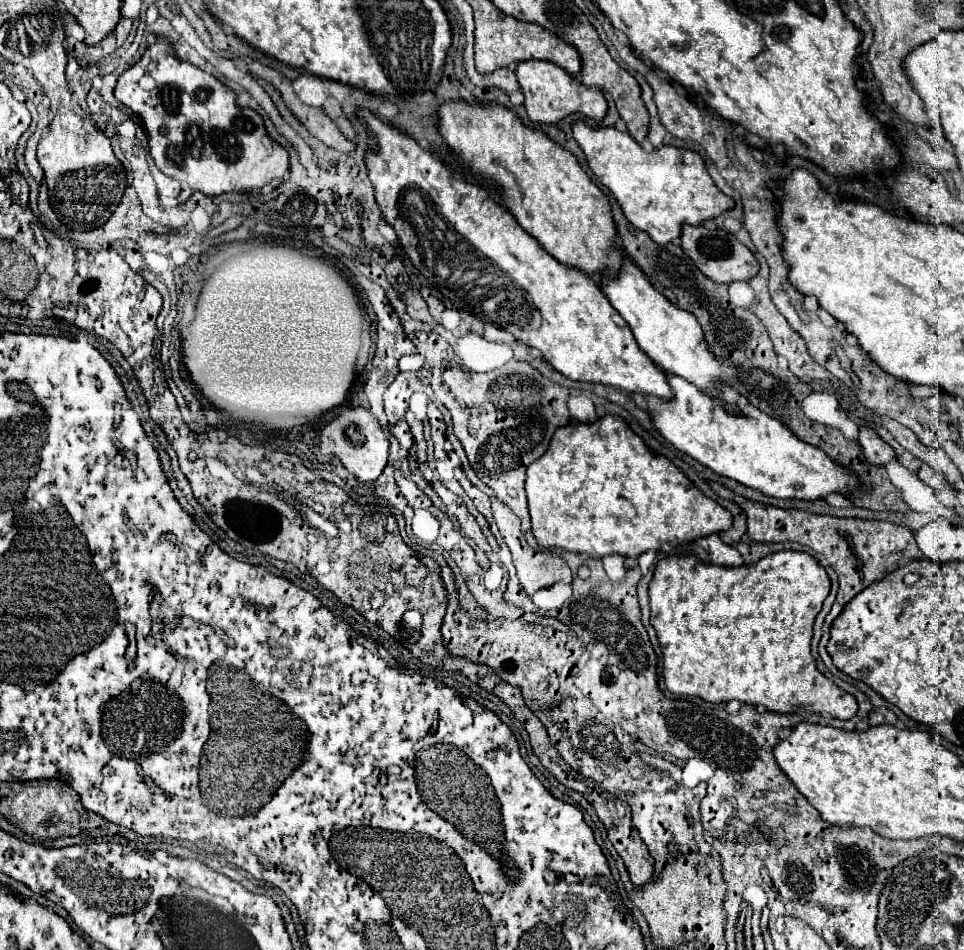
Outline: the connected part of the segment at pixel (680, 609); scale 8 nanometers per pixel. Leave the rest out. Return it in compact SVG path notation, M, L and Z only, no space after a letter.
M780 550L774 552L756 564L750 566L738 566L738 568L726 568L726 566L714 566L714 564L704 564L696 560L694 556L690 558L668 558L658 562L654 578L650 582L650 622L658 634L662 654L664 654L664 682L666 688L674 694L686 694L686 696L698 696L706 702L720 704L720 702L730 702L730 700L740 700L742 704L750 706L764 706L768 712L782 712L782 714L792 714L796 708L804 708L812 714L828 714L832 718L840 720L850 720L856 712L856 698L844 690L840 690L836 684L832 684L826 676L822 676L814 664L814 658L810 654L810 640L812 640L812 624L816 620L816 614L822 608L822 602L826 600L830 592L830 578L826 570L806 552L794 552L794 550Z

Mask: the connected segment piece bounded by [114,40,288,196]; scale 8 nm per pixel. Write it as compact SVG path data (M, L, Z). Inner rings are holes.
M156 40L144 52L144 56L118 78L118 84L114 88L114 98L140 116L148 134L150 154L158 170L178 182L186 182L192 190L200 190L208 196L218 196L232 190L262 188L270 180L282 178L288 170L288 152L278 142L268 138L260 114L250 108L240 108L236 104L234 92L226 88L220 80L200 70L198 66L176 58L172 52L166 50L172 50L170 42ZM142 76L154 78L156 86L152 90L142 90L138 86L138 80Z

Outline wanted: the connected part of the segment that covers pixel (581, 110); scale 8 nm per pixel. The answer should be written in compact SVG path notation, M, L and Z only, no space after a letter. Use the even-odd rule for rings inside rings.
M526 60L516 64L516 78L520 82L522 94L524 94L524 106L528 112L528 118L542 124L556 124L568 114L584 114L592 120L602 120L606 114L606 100L600 88L588 88L580 84L574 76L564 72L560 66L552 62L538 62L538 60Z

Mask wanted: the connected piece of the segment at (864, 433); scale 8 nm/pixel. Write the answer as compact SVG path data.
M860 428L860 438L858 444L862 446L864 456L868 458L870 464L878 464L878 466L886 466L888 462L896 460L894 456L894 448L890 448L886 442L880 440L880 436L868 428Z

